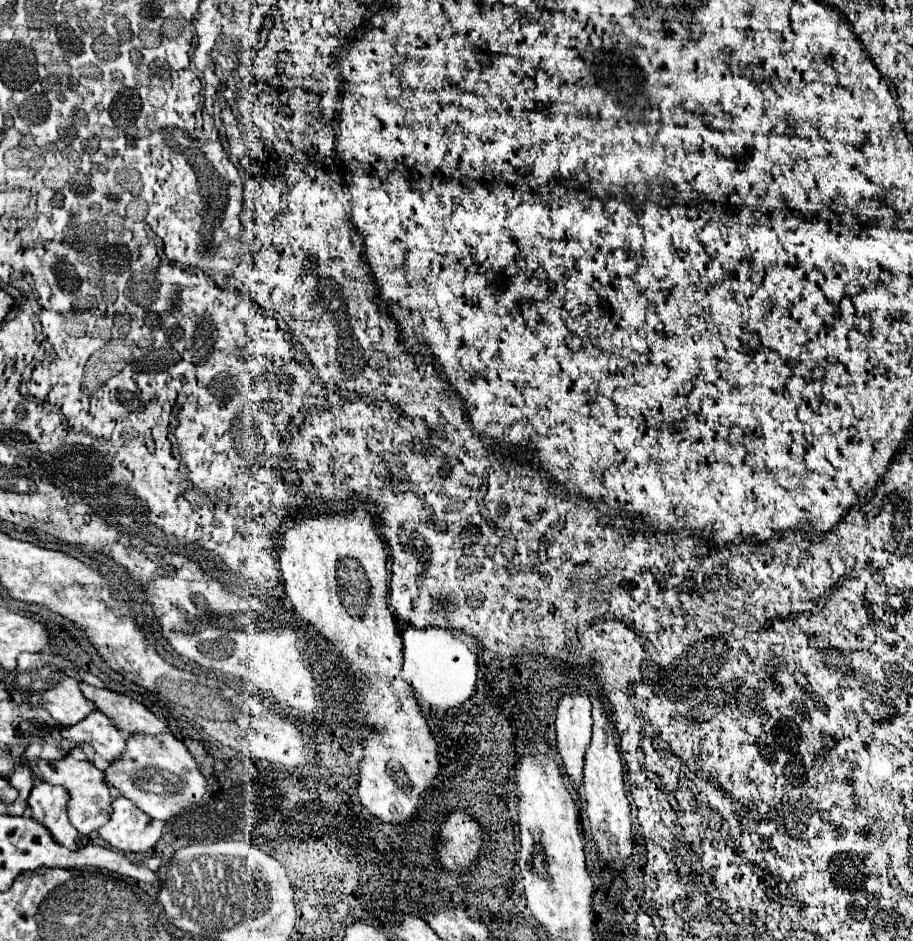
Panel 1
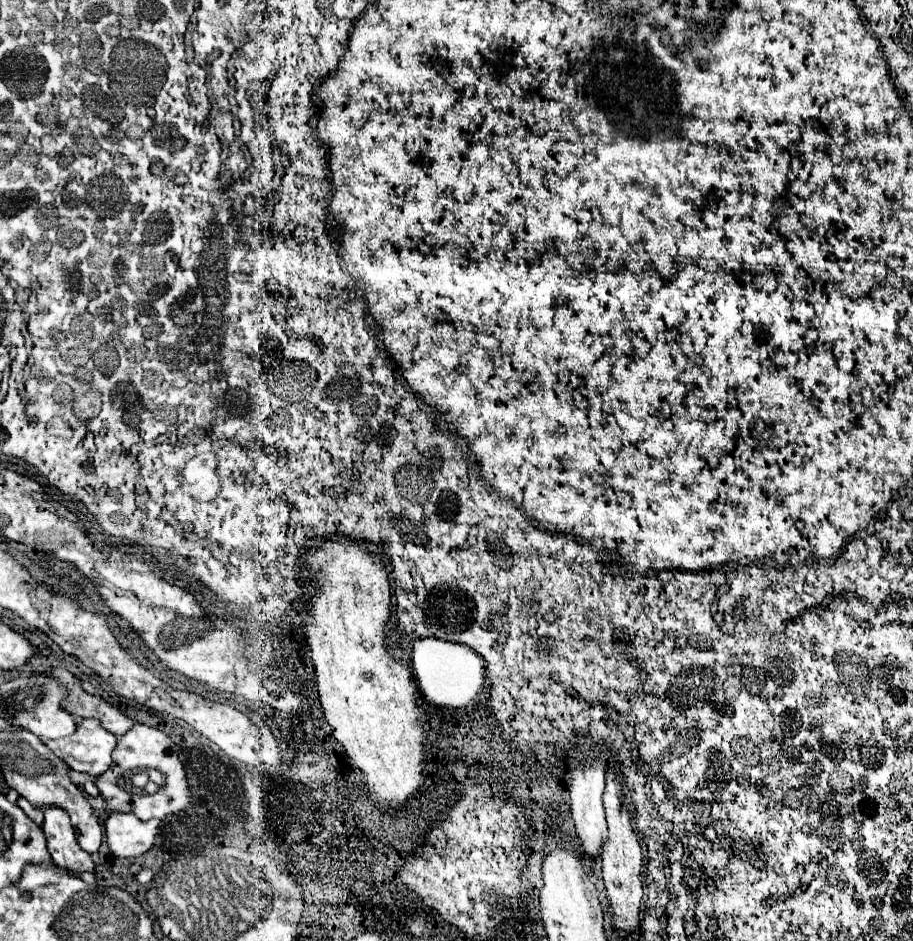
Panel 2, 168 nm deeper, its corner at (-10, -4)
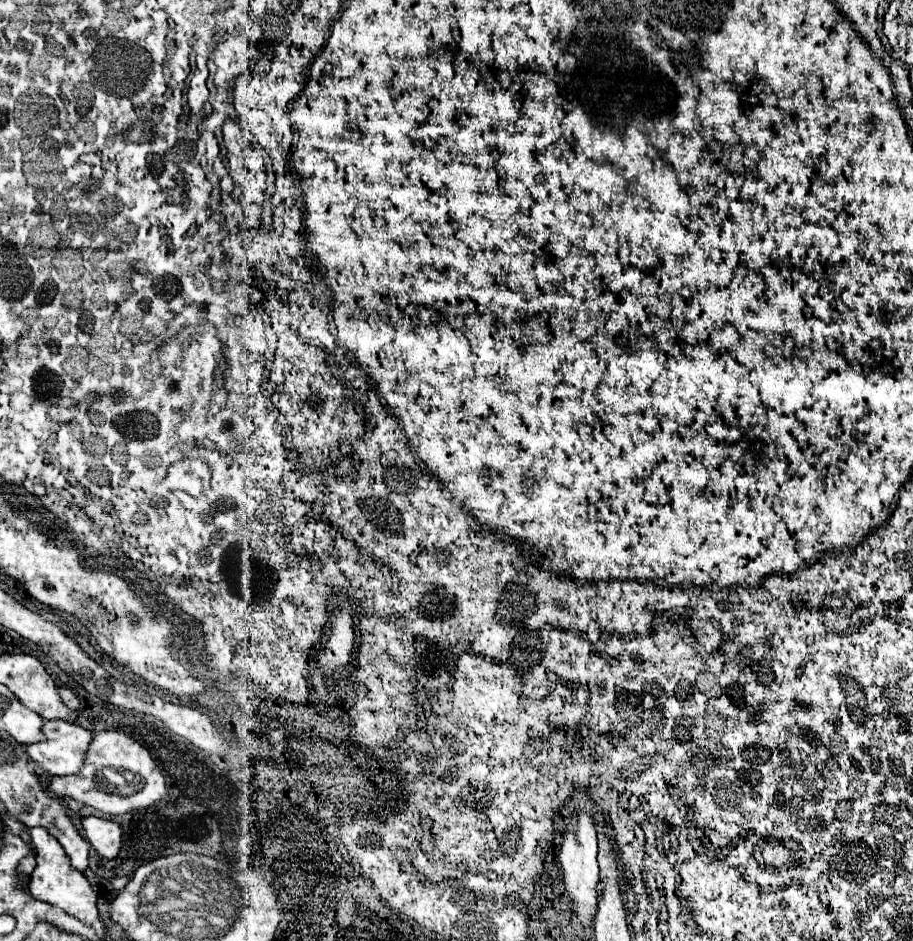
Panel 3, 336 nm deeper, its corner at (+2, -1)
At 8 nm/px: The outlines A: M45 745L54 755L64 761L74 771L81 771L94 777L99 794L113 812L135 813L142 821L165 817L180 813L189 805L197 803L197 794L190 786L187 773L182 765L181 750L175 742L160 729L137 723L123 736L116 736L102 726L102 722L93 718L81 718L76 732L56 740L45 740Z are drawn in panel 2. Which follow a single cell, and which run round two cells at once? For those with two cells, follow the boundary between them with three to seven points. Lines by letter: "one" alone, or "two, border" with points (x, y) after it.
A: two, border (117, 736), (115, 746), (110, 753), (111, 762), (109, 767), (94, 779)

